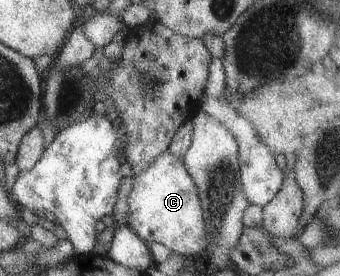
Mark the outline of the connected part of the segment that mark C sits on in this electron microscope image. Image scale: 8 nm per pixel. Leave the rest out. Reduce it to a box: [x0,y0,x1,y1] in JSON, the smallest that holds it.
[127,151,208,257]

